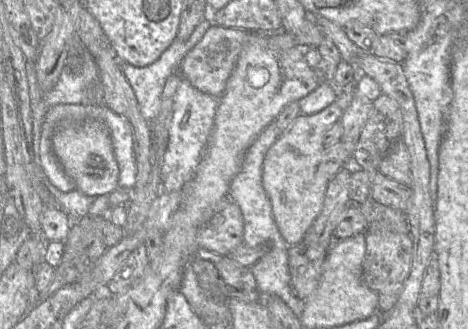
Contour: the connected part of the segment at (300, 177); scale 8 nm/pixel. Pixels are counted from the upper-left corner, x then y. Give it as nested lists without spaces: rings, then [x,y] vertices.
[[[354,82],[342,91],[337,90],[336,100],[322,111],[312,114],[300,114],[292,125],[267,151],[262,168],[262,182],[271,205],[276,225],[285,242],[292,246],[300,243],[320,214],[328,178],[321,172],[324,151],[323,136],[328,128],[341,120],[345,110],[354,97]]]

